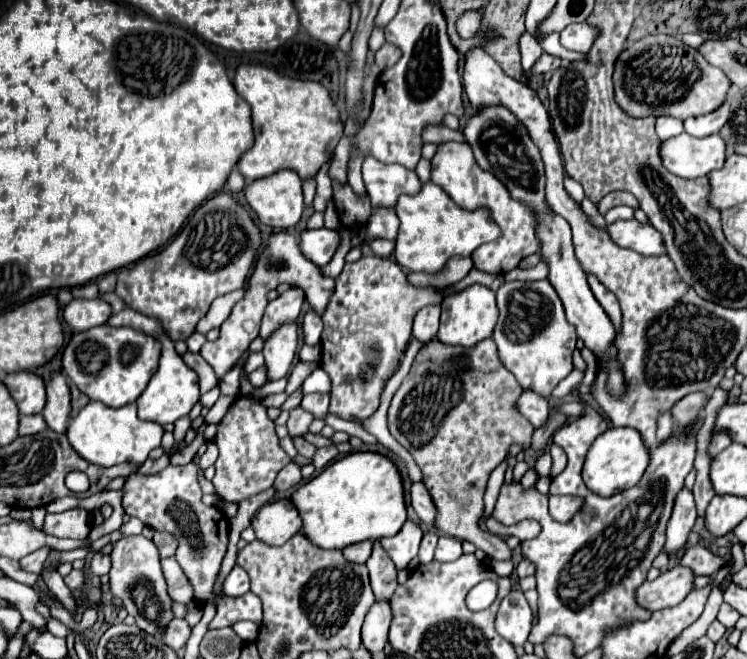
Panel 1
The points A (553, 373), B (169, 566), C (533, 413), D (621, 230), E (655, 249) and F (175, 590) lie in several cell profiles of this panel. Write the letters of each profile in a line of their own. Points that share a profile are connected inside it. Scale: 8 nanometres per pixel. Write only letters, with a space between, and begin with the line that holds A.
A
B F
C
D E

